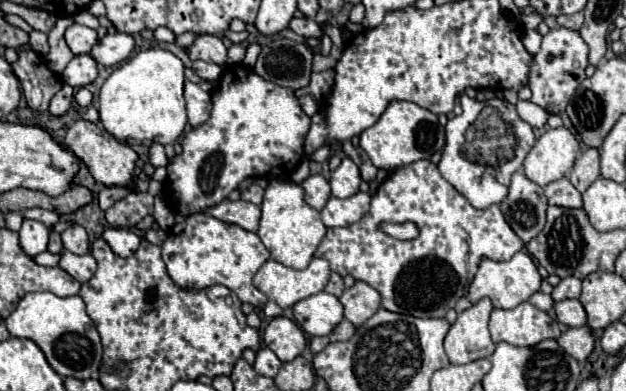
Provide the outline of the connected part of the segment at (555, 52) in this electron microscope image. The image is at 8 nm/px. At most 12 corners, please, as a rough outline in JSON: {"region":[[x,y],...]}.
{"region":[[576,30],[542,38],[530,64],[532,102],[566,110],[586,78],[588,46]]}

